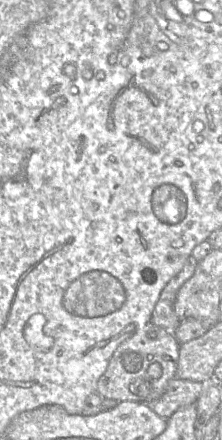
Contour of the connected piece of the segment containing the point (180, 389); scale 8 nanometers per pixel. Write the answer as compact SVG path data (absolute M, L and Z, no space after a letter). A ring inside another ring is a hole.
M173 378L168 382L164 393L147 405L158 416L167 420L179 409L195 404L205 384Z

